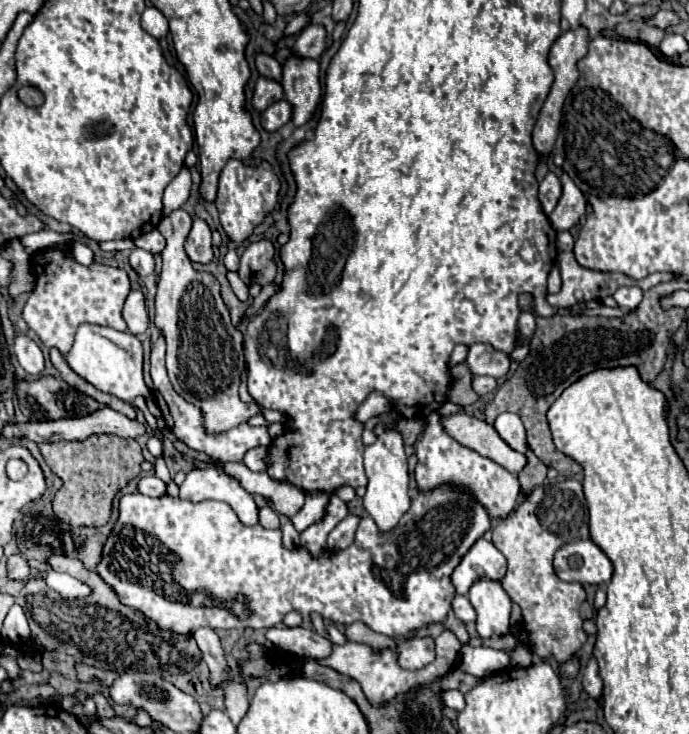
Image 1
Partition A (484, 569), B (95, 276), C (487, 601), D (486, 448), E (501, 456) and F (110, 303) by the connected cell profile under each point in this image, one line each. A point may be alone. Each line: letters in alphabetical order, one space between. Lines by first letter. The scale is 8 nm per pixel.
A
B F
C
D E

